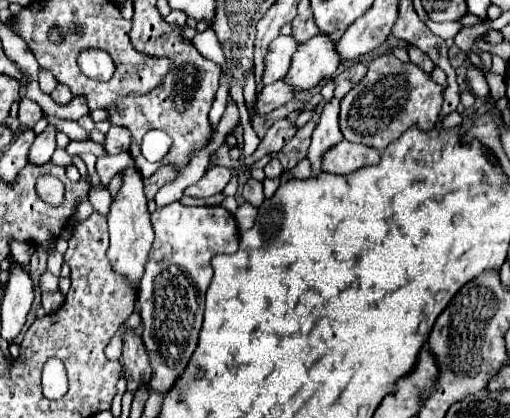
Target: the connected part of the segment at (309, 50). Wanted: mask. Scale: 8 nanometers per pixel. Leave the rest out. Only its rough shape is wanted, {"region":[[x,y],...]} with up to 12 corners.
{"region":[[318,32],[300,44],[286,80],[310,90],[340,66],[336,42]]}

